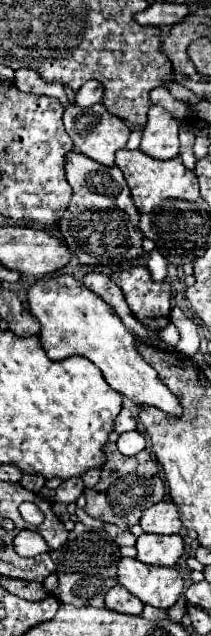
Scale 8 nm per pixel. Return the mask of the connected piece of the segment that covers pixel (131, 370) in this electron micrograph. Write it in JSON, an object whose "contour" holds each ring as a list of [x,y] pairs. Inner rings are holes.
{"contour":[[[67,273],[65,277],[41,279],[27,291],[27,305],[31,315],[41,323],[39,339],[49,359],[59,361],[71,355],[87,357],[97,369],[101,369],[105,381],[115,391],[127,395],[133,403],[153,405],[165,413],[181,415],[177,397],[161,383],[157,371],[137,353],[137,339],[131,337],[115,311],[81,281]]]}

